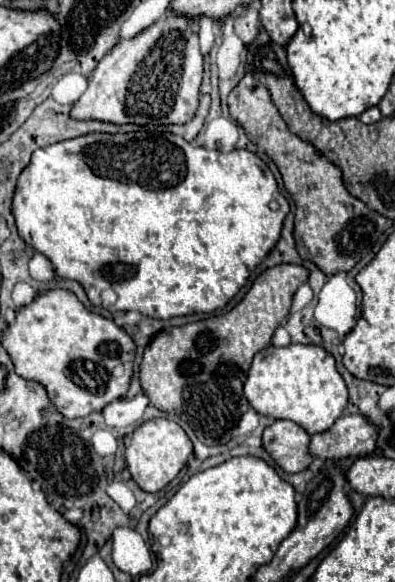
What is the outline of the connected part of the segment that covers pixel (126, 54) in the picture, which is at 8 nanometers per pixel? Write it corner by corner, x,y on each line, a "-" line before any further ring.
167,16
155,22
151,28
143,30
131,40
117,44
109,50
103,60
97,64
93,74
89,76
89,86
83,96
73,104
71,118
75,120
101,120
109,124
153,124
153,126
169,126
169,124
187,124
195,118
195,110
199,108
203,82
203,56
199,52
197,28
189,18
183,16

